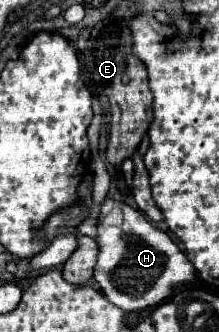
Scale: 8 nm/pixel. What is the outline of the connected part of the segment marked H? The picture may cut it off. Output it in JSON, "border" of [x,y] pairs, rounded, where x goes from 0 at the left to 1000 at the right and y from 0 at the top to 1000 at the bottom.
{"border":[[[479,599],[452,642],[452,774],[425,840],[489,901],[543,931],[653,937],[763,907],[817,852],[890,840],[890,804],[817,756],[763,702],[717,690],[626,630],[516,599]]]}

